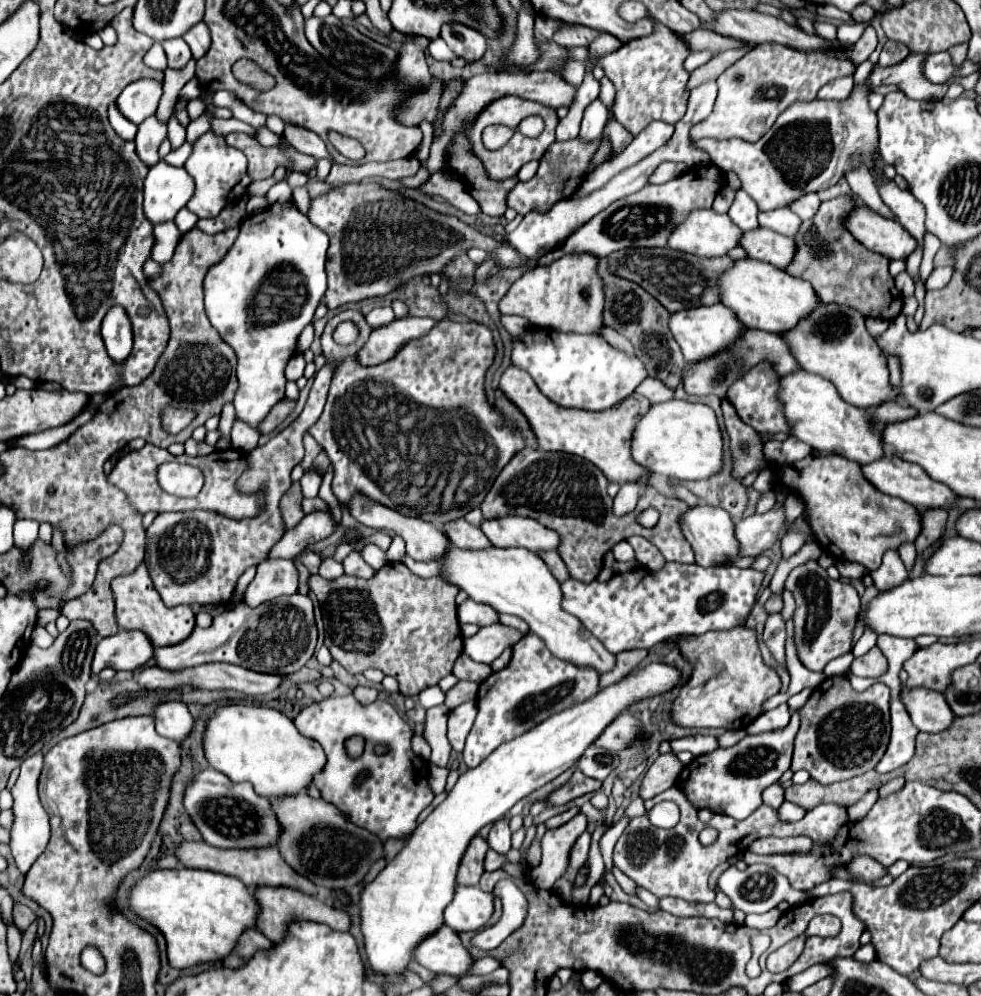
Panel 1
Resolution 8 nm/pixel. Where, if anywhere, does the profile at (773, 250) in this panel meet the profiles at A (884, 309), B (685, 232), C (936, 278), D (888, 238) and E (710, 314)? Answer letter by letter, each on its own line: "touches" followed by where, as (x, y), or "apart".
A: touches (793, 254)
B: touches (738, 237)
C: apart
D: apart
E: apart

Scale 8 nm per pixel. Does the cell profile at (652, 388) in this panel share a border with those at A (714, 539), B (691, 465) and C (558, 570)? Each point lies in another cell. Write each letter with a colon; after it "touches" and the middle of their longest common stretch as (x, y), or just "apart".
A: apart
B: touches (662, 401)
C: apart

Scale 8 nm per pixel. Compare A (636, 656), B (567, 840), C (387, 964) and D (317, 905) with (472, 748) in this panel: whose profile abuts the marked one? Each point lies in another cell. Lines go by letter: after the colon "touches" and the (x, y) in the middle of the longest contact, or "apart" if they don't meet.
A: touches (598, 681)
B: apart
C: touches (532, 727)
D: apart

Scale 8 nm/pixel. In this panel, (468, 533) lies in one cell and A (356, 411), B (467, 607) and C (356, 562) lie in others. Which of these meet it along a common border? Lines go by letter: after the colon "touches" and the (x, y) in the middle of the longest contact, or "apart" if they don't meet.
A: touches (452, 520)
B: apart
C: apart

